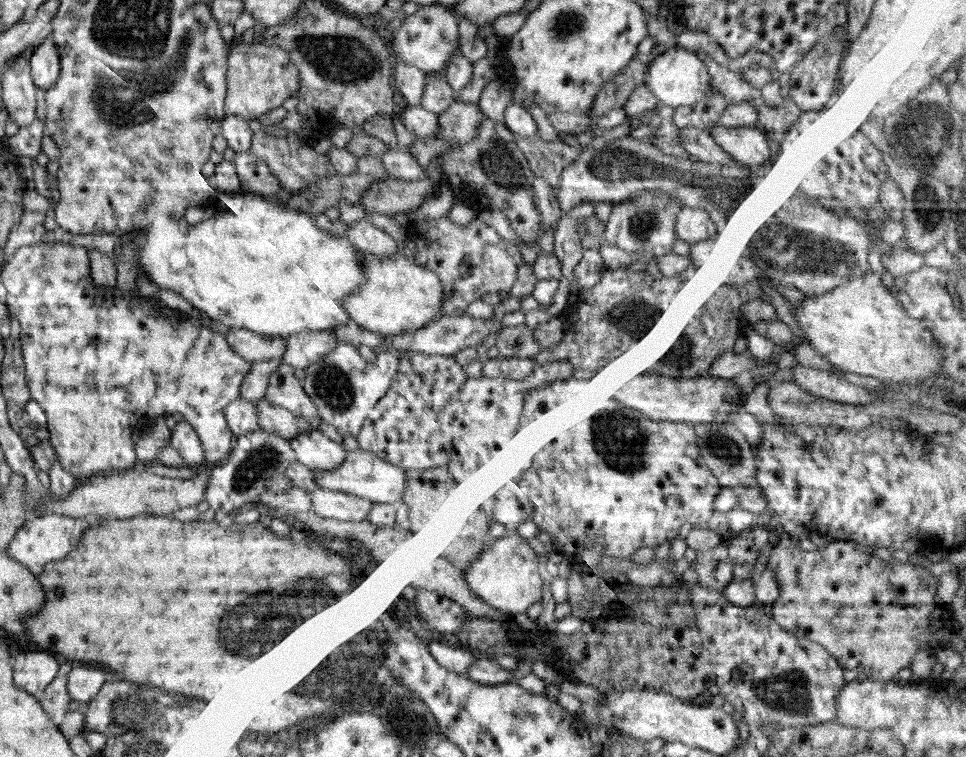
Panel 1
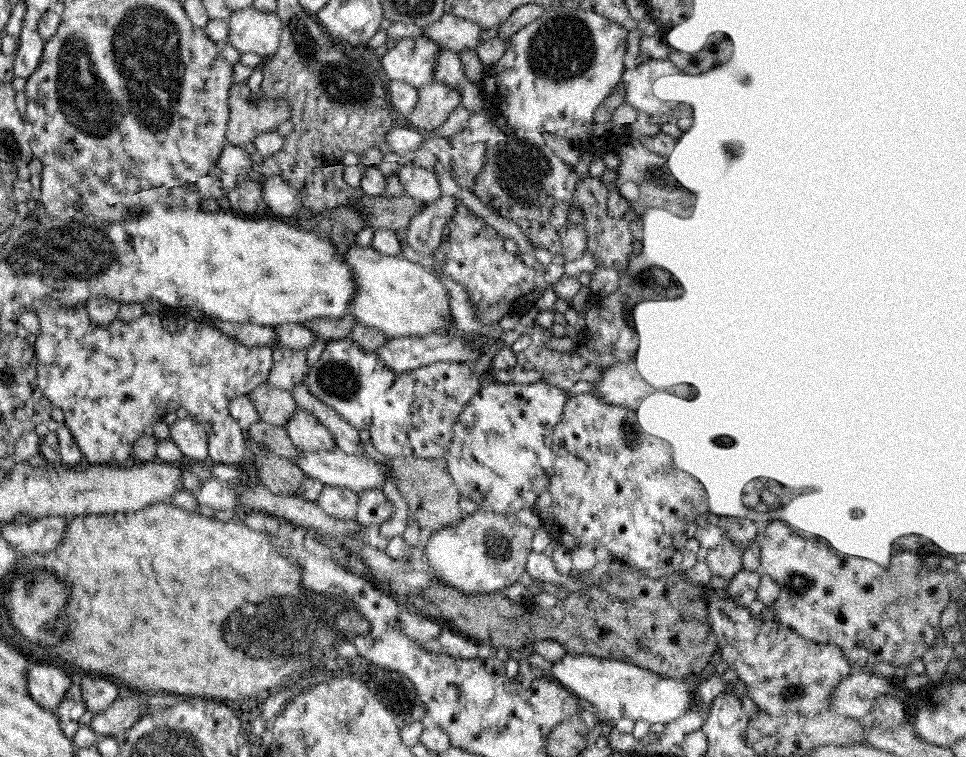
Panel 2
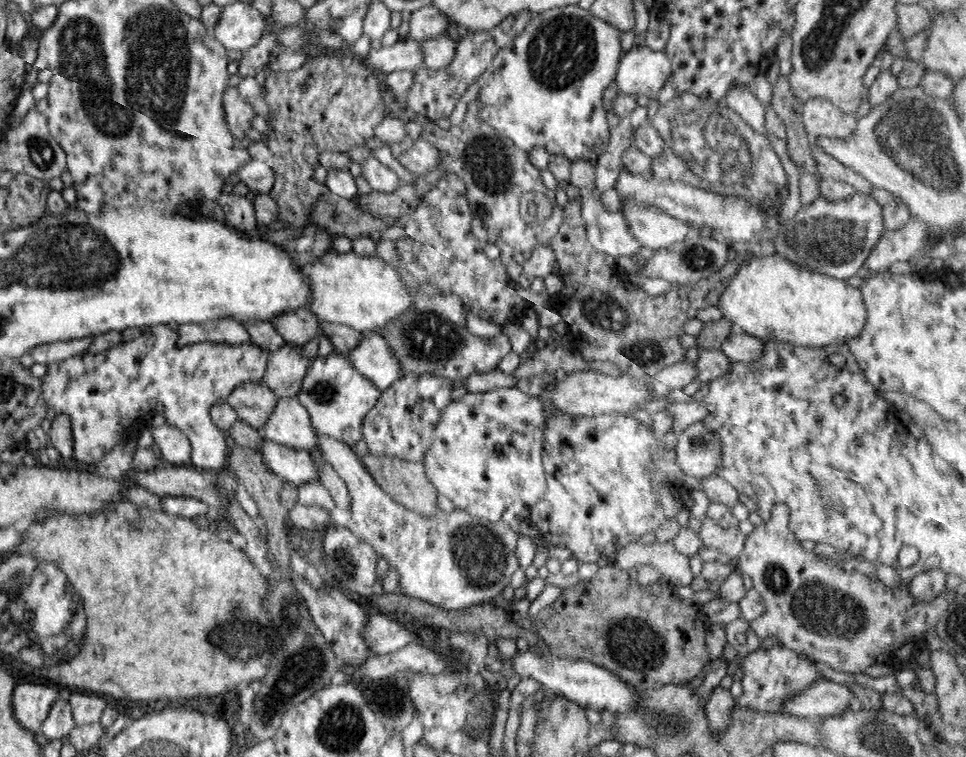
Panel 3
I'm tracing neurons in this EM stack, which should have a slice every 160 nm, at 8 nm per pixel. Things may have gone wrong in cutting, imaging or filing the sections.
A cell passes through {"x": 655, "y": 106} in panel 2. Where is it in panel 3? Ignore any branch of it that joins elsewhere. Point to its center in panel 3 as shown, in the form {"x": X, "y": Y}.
{"x": 645, "y": 72}

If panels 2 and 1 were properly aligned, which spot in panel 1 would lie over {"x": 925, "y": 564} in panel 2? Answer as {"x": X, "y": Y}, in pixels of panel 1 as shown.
{"x": 912, "y": 569}

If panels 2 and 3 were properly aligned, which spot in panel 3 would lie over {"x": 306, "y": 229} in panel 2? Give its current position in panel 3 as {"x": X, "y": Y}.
{"x": 300, "y": 237}

